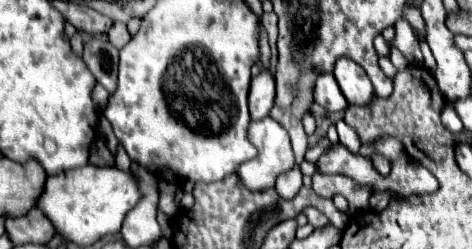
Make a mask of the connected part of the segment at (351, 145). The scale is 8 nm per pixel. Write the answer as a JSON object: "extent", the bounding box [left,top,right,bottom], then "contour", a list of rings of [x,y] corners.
{"extent":[336,120,362,153],"contour":[[[344,120],[336,122],[336,130],[340,136],[340,144],[344,144],[350,152],[358,153],[362,144],[359,136],[356,136],[356,130],[348,128],[348,124],[344,124]]]}

